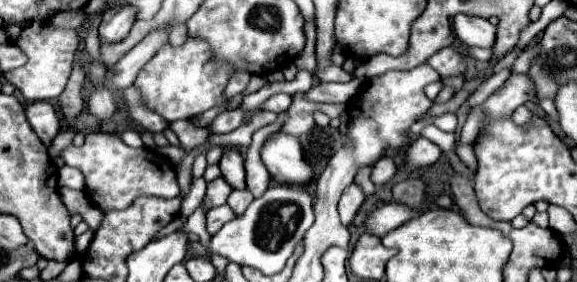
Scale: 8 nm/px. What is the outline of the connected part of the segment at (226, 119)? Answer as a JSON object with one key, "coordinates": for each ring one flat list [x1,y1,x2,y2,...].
{"coordinates":[[235,108,235,110,225,110,225,112,217,114,217,118,207,128,209,128,209,132,225,134,225,132,233,132,241,124,243,124,243,110]]}

